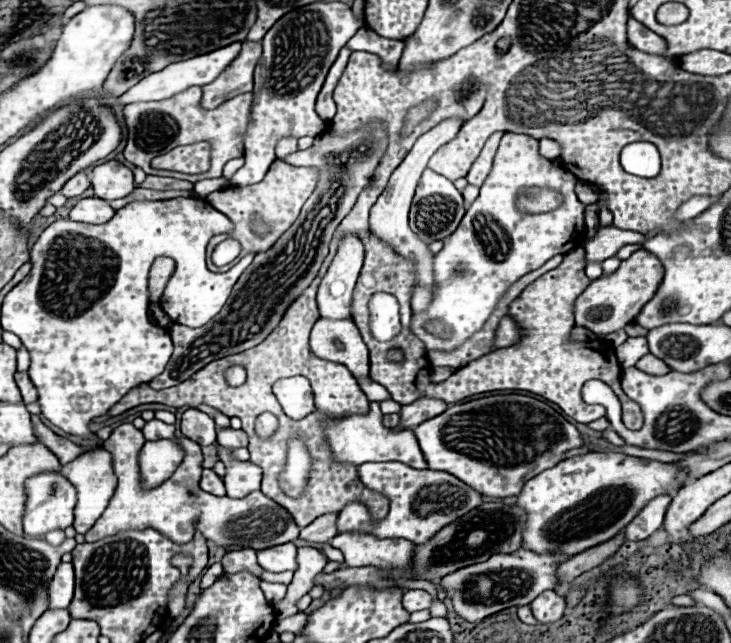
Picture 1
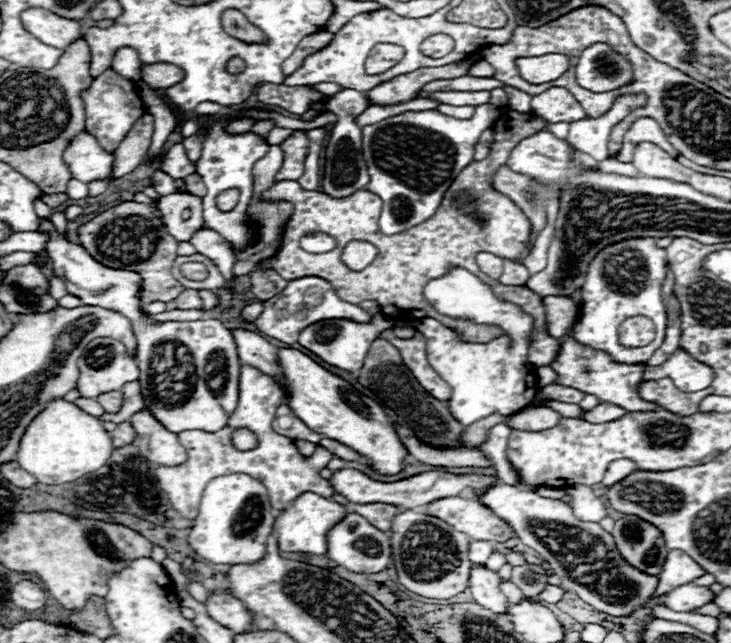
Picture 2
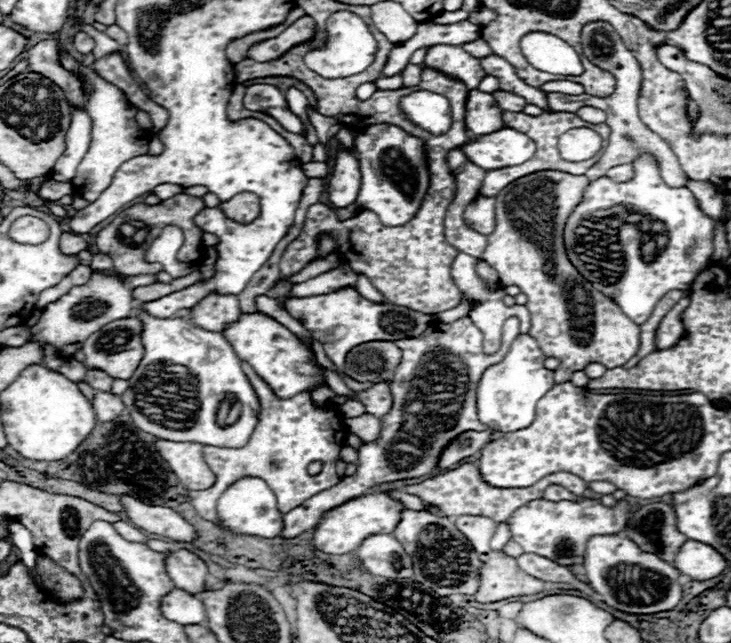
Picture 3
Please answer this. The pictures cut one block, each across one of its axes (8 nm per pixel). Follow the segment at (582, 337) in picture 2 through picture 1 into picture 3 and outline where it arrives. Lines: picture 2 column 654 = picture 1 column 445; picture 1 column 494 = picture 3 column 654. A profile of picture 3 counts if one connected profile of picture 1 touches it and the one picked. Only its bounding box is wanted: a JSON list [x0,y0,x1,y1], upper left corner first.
[564,154,714,324]

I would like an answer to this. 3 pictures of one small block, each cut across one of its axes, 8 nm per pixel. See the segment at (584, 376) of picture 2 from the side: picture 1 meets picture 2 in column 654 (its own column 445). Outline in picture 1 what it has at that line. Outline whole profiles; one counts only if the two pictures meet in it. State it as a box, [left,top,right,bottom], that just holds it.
[392,398,448,430]

